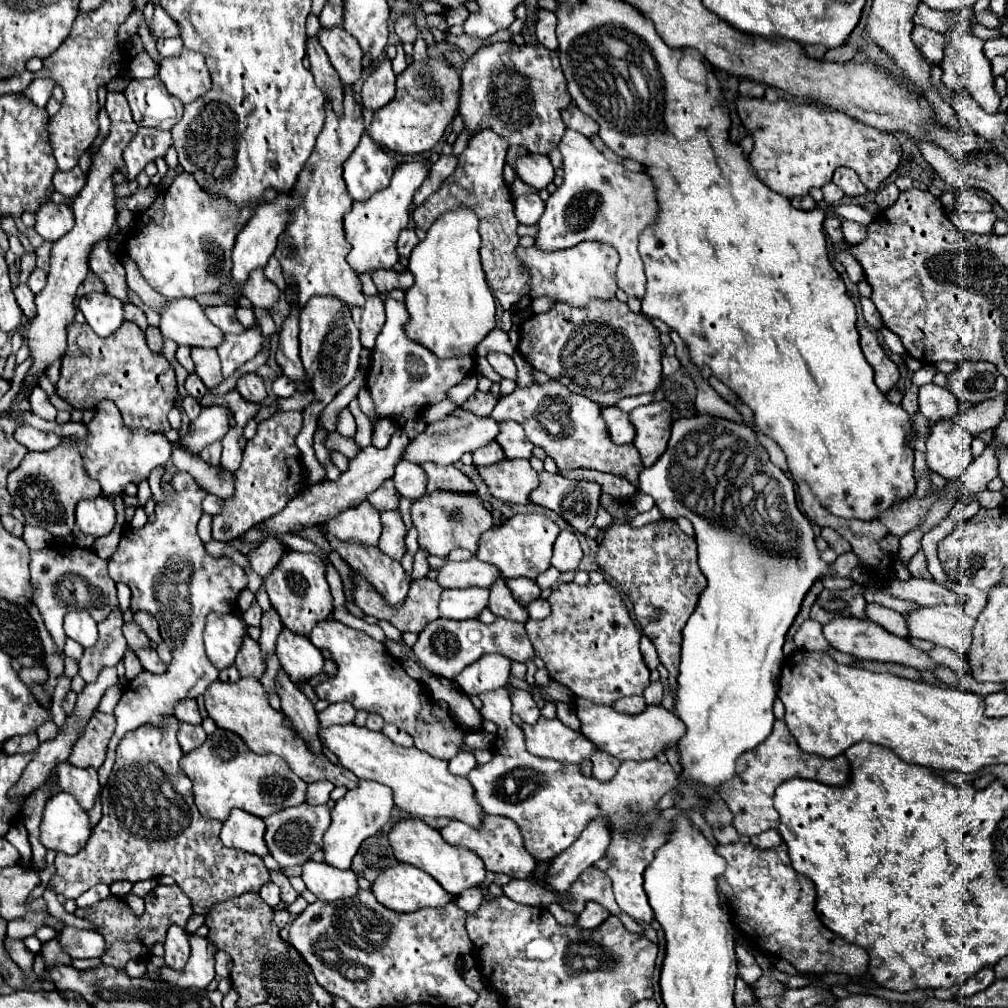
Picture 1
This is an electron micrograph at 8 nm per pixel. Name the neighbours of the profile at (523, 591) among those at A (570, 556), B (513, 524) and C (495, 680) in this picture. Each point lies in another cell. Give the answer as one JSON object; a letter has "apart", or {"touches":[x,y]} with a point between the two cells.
{"A":"apart","B":{"touches":[521,577]},"C":"apart"}

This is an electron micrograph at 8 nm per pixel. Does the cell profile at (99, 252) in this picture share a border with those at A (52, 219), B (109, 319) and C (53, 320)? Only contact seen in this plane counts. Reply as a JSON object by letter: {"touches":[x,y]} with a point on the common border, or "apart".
{"A":"apart","B":{"touches":[115,297]},"C":{"touches":[92,249]}}

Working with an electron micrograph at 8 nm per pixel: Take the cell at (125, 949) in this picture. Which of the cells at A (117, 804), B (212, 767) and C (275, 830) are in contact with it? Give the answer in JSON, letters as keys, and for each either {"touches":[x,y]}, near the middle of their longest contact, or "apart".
{"A":{"touches":[186,896]},"B":"apart","C":"apart"}

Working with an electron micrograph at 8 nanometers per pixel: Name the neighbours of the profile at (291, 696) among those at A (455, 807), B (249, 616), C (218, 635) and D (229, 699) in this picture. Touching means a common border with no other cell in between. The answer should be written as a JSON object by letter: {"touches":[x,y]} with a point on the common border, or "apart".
{"A":{"touches":[319,736]},"B":"apart","C":"apart","D":{"touches":[299,734]}}

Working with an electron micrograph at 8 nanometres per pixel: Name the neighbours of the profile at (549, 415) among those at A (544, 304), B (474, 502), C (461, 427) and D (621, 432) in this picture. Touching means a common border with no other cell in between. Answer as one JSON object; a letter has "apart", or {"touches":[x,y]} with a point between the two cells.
{"A":"apart","B":"apart","C":{"touches":[493,419]},"D":{"touches":[608,431]}}

